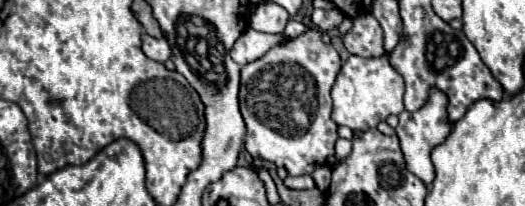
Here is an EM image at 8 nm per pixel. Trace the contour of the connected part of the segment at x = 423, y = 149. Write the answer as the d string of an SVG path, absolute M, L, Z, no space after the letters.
M431 90L429 102L421 110L399 114L399 126L395 130L399 140L401 140L401 152L405 158L405 166L409 168L409 172L413 172L417 178L421 178L427 186L431 186L433 178L435 178L435 170L433 170L433 162L431 162L431 150L437 144L443 144L451 132L451 124L447 120L445 106L447 106L447 96L439 90Z

